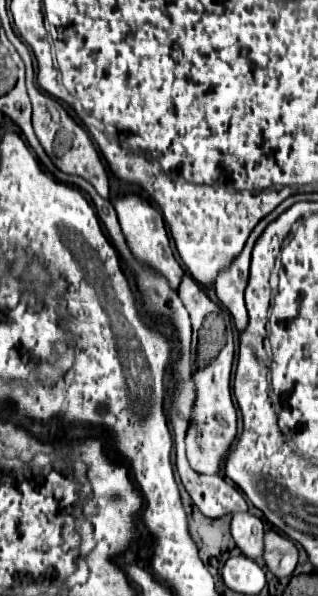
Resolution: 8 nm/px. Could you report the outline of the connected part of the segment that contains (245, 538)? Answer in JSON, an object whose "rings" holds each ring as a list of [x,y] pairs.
{"rings":[[[239,512],[233,516],[231,520],[231,534],[235,544],[239,546],[239,550],[251,558],[263,558],[263,522],[255,516],[251,516],[249,512]]]}

